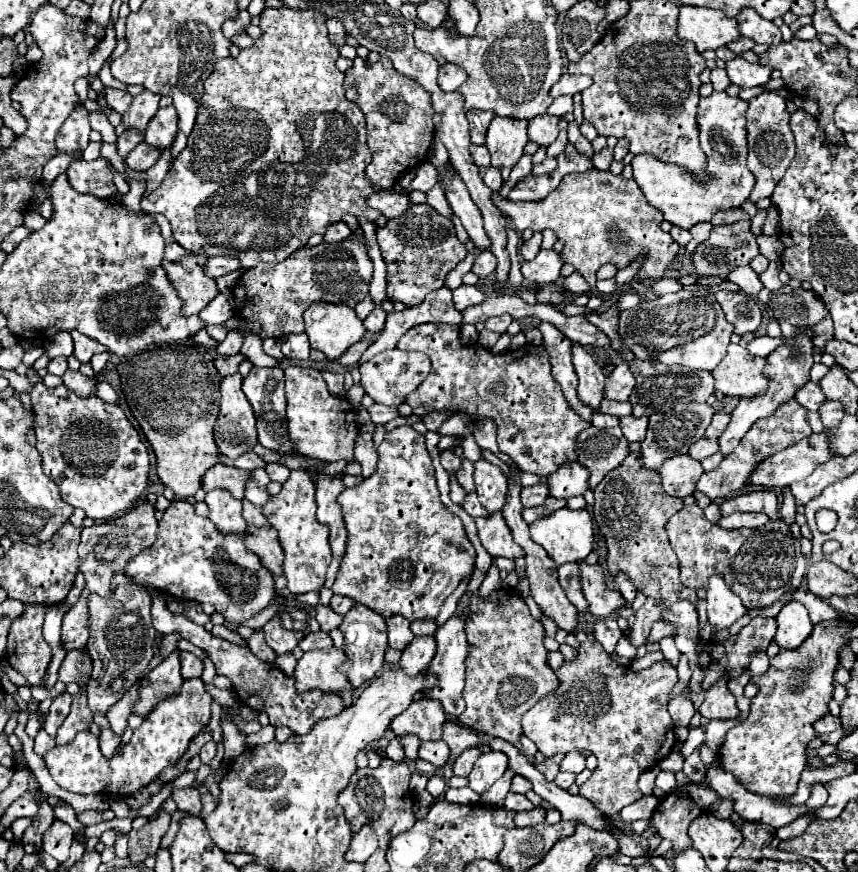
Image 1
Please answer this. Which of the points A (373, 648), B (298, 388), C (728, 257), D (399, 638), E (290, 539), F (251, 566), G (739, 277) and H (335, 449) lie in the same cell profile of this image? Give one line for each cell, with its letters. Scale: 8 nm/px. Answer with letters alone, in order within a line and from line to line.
A
B H
C
D
E
F
G

